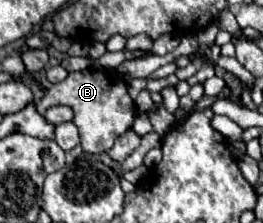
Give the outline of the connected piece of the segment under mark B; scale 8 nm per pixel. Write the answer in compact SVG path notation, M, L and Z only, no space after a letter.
M84 70L84 72L70 72L66 80L52 84L44 98L36 104L38 112L44 114L50 106L70 106L74 110L74 124L80 130L80 144L84 152L100 154L108 152L118 136L122 136L128 128L132 128L136 106L134 100L128 96L126 82L116 72L96 72L96 70Z

